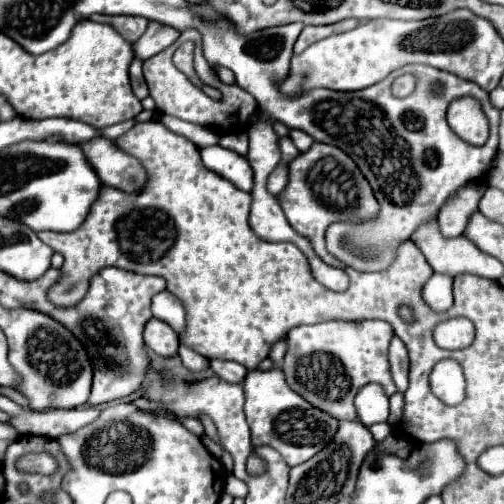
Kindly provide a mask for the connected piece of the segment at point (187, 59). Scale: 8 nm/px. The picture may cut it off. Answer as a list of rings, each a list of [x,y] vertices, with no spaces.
[[[185,42],[177,48],[175,56],[173,56],[173,64],[197,86],[203,86],[203,82],[197,78],[195,70],[193,70],[193,42]]]

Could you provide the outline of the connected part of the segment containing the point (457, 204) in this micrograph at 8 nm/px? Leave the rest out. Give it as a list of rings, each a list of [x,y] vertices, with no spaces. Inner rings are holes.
[[[481,181],[469,186],[464,186],[463,190],[457,192],[455,198],[451,198],[439,212],[439,230],[445,238],[461,236],[463,228],[478,209],[478,204],[486,189],[486,182]]]

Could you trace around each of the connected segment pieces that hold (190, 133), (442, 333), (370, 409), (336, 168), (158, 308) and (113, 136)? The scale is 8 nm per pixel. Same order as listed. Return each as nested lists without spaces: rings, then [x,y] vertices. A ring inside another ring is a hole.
[[[161,116],[161,122],[175,134],[185,136],[187,140],[191,140],[197,148],[205,148],[205,146],[213,146],[219,142],[219,136],[213,128],[207,126],[197,126],[191,122],[185,122],[181,118],[173,118],[173,116]]]
[[[451,318],[433,328],[433,340],[445,350],[467,348],[475,338],[475,328],[467,318]]]
[[[367,384],[355,396],[357,420],[365,426],[386,422],[390,413],[389,398],[379,384]]]
[[[315,142],[307,152],[301,152],[291,162],[291,166],[289,166],[289,184],[278,198],[289,224],[293,226],[293,230],[299,232],[301,236],[305,236],[313,244],[315,254],[323,262],[333,264],[333,266],[339,266],[341,262],[337,262],[325,250],[325,230],[327,230],[327,226],[331,222],[335,222],[335,220],[351,220],[351,222],[367,220],[367,218],[375,216],[377,210],[379,210],[379,204],[377,204],[375,196],[373,196],[373,190],[371,190],[369,182],[365,180],[365,176],[361,174],[361,170],[357,168],[357,164],[345,152],[341,152],[337,146],[329,146],[329,144],[321,144],[321,142]]]
[[[163,290],[159,294],[153,296],[151,300],[151,312],[153,316],[157,316],[159,320],[167,322],[177,336],[183,336],[185,330],[185,308],[181,304],[181,300],[177,296],[173,296],[169,290]]]
[[[129,120],[129,122],[121,122],[121,124],[117,124],[117,128],[111,128],[111,126],[109,126],[109,128],[103,130],[103,136],[109,138],[109,140],[117,140],[117,138],[123,136],[129,128],[133,128],[133,124],[135,124],[135,122]]]

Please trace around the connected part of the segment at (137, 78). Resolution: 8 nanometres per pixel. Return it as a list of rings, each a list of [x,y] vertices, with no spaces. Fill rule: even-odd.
[[[134,58],[129,67],[132,90],[139,100],[147,98],[147,92],[149,92],[147,90],[147,84],[145,84],[145,78],[143,78],[143,72],[141,72],[141,66],[143,66],[143,62],[138,58]]]

